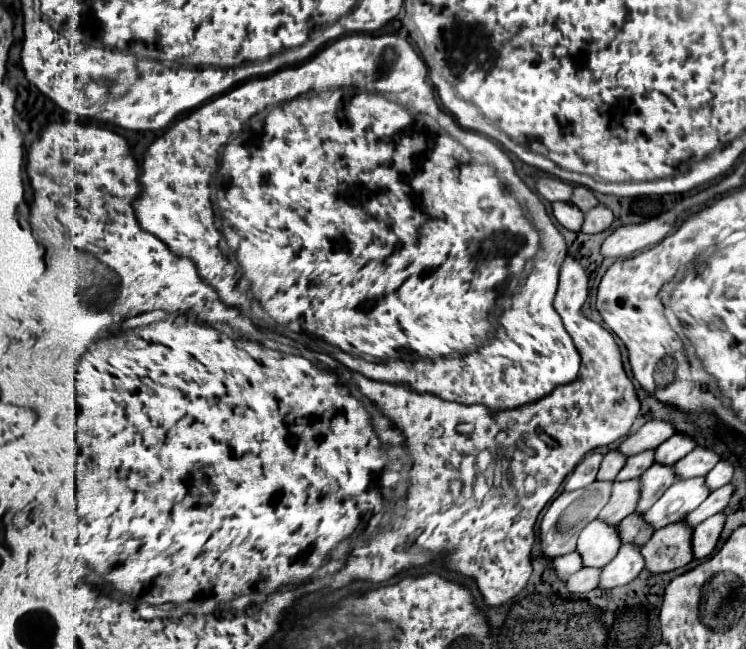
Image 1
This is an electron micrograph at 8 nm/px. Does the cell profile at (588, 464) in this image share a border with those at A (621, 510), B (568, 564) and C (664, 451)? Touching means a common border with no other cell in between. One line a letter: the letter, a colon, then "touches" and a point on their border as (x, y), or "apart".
A: apart
B: apart
C: apart

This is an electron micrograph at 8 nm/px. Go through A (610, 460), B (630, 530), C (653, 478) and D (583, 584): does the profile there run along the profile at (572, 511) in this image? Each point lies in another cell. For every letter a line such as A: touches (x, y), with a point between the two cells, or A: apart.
A: touches (604, 480)
B: apart
C: apart
D: apart

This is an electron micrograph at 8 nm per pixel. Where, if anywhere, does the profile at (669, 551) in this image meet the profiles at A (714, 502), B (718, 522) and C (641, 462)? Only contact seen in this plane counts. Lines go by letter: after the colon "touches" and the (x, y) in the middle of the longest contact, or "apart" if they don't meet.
A: touches (688, 523)
B: touches (691, 543)
C: apart

